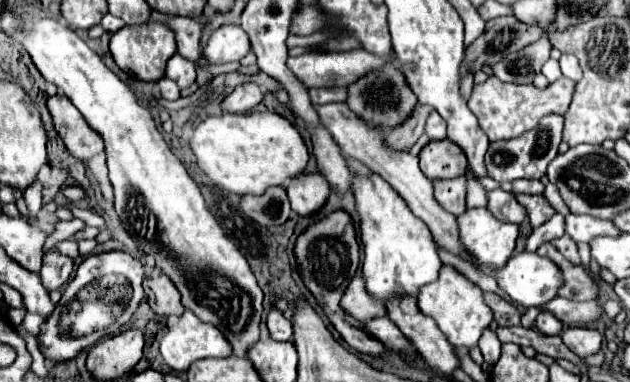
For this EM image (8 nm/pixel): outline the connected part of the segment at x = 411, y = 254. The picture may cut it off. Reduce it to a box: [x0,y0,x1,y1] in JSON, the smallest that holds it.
[352,176,440,300]

